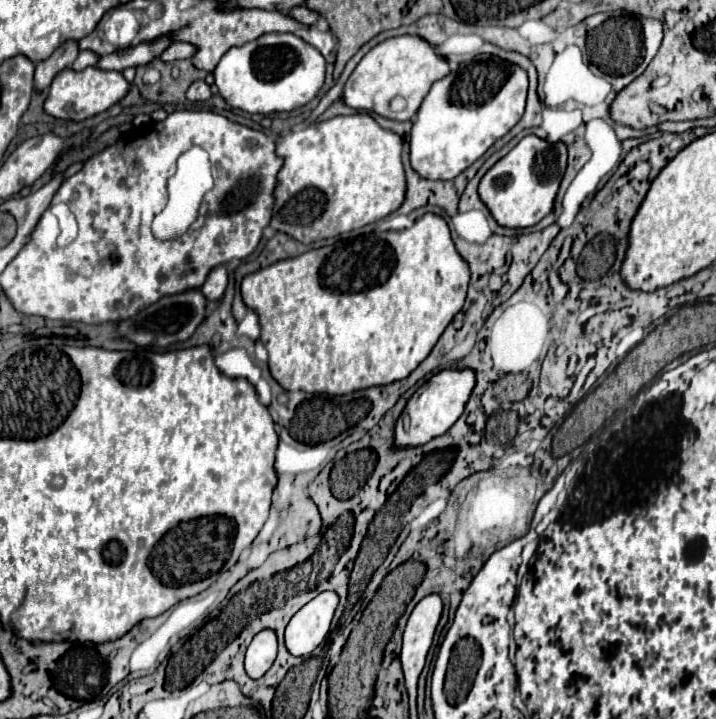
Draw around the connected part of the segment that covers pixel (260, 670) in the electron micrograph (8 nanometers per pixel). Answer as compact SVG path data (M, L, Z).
M261 630L255 634L247 648L247 658L245 658L245 670L247 674L255 680L261 678L271 666L277 656L277 634L273 630Z

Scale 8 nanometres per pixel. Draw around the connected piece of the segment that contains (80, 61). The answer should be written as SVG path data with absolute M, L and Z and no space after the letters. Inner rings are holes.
M83 50L83 52L79 52L79 56L77 56L77 60L73 62L73 70L83 70L83 68L87 68L87 66L93 66L95 62L99 60L99 56L95 54L95 52L89 52L89 50Z

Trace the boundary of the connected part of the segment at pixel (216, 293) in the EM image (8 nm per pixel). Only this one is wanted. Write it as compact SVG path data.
M217 266L213 268L213 272L209 272L205 284L201 286L201 292L207 300L221 300L225 288L227 288L227 270L225 266Z

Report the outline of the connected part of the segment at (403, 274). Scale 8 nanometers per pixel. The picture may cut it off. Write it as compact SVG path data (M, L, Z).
M425 214L419 218L411 228L407 230L389 230L389 232L371 232L365 236L357 238L345 238L335 242L333 246L323 246L317 250L309 250L301 256L279 260L267 268L261 268L253 274L247 274L241 280L241 298L249 310L253 310L259 316L261 324L261 342L269 352L269 372L271 376L285 388L285 390L303 390L303 392L323 392L331 396L341 396L349 394L361 388L371 388L371 386L385 386L397 380L403 380L413 372L431 352L447 324L453 320L453 316L461 310L465 296L467 296L467 284L469 284L469 266L465 260L457 254L455 244L451 240L451 232L447 222L441 216L435 214Z

